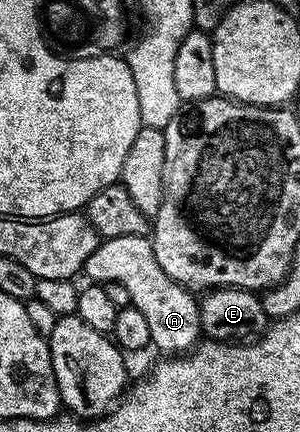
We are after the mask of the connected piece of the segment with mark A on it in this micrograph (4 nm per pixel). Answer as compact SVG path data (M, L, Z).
M121 235L120 237L108 237L100 240L99 246L89 255L89 259L83 265L83 273L86 280L91 283L121 283L121 287L129 290L131 304L137 307L137 311L145 314L149 323L149 335L151 345L159 348L163 355L182 355L195 348L201 337L199 327L199 301L192 290L186 289L181 283L169 279L165 271L161 271L161 263L157 263L157 255L153 251L150 240L146 236Z

